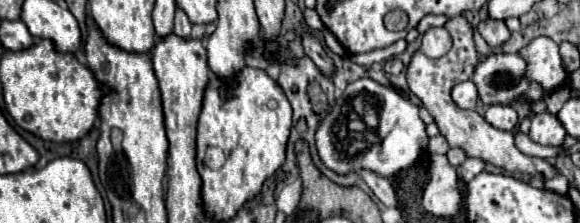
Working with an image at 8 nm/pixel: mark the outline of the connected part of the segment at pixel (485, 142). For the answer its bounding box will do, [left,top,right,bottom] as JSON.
[408,17,558,179]

